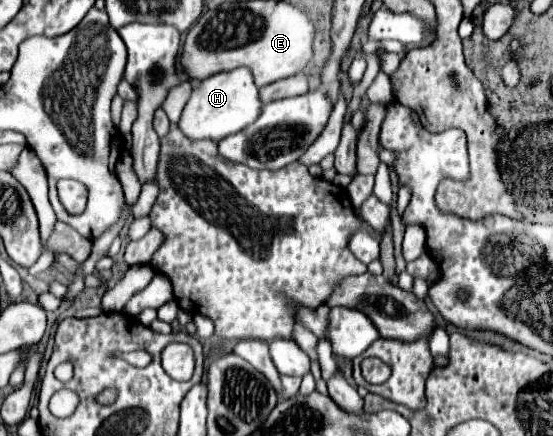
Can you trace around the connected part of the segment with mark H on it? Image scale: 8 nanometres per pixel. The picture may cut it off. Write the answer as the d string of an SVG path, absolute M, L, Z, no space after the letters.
M237 68L231 72L219 72L203 82L199 82L183 108L179 118L179 128L189 140L213 140L219 142L229 134L241 132L245 126L257 120L261 110L259 90L247 68Z

